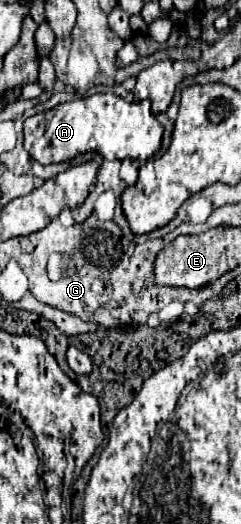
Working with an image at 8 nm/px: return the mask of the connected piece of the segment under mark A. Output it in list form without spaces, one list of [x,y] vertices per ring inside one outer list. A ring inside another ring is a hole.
[[[93,94],[71,100],[47,112],[33,114],[23,124],[25,150],[41,164],[65,162],[87,150],[97,152],[107,160],[147,160],[161,148],[163,130],[163,124],[159,124],[151,112],[149,100],[127,102],[117,94]]]

